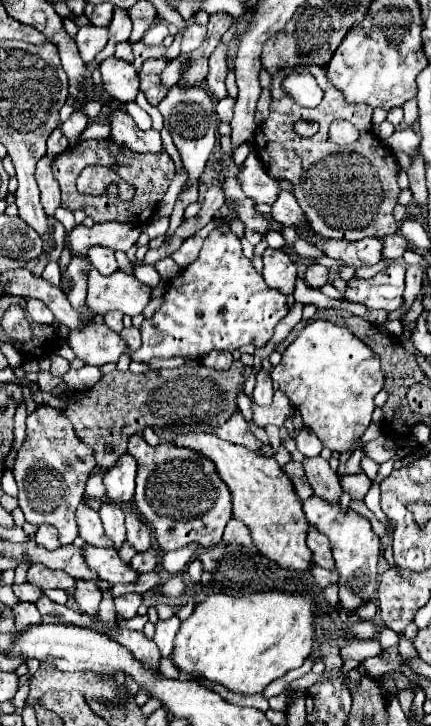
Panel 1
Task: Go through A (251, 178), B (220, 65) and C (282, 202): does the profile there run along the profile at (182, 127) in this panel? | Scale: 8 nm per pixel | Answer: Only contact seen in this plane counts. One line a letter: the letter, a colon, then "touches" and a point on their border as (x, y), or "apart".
A: apart
B: touches (210, 92)
C: apart

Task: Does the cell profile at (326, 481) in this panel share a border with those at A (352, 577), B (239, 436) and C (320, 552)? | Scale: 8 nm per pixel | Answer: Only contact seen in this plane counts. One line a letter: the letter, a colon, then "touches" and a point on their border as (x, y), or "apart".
A: touches (325, 500)
B: apart
C: apart

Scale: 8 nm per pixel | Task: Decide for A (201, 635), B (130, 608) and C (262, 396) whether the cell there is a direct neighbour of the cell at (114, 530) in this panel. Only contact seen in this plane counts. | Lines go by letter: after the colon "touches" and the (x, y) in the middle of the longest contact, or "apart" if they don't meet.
A: apart
B: apart
C: apart

